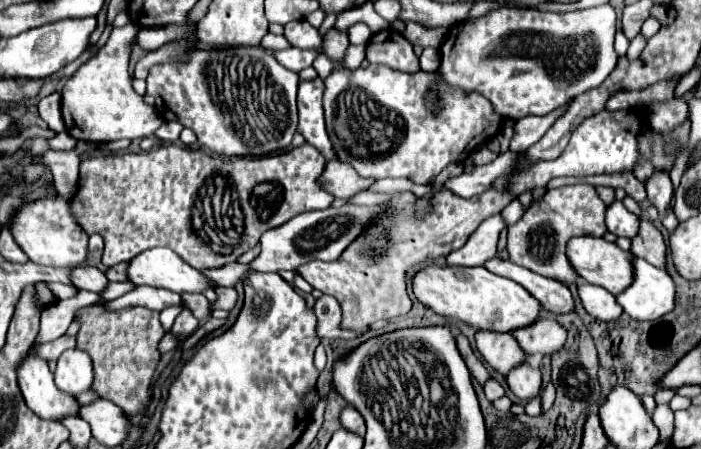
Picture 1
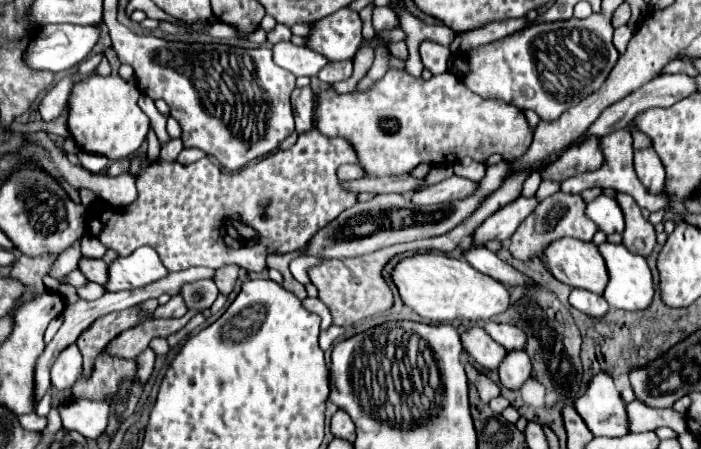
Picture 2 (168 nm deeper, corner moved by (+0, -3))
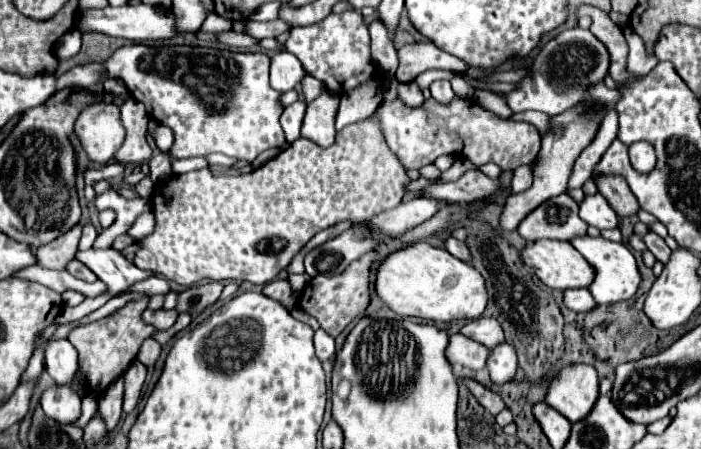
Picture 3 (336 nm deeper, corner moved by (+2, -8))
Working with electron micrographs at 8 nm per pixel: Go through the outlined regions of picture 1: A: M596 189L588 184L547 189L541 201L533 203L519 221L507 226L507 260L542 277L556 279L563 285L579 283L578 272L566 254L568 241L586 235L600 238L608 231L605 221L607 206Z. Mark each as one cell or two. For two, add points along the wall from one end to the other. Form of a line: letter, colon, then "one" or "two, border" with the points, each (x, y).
A: one

